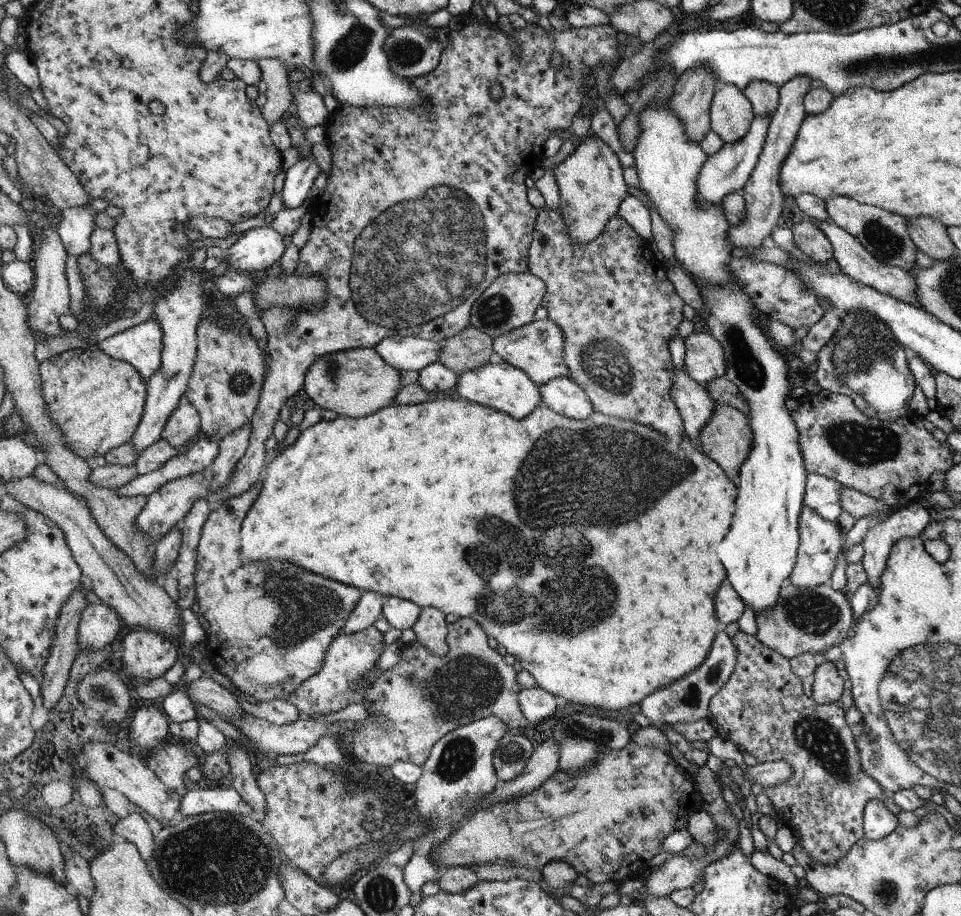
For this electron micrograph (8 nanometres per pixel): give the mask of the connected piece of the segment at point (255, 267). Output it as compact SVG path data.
M270 225L268 227L262 226L250 229L246 234L240 234L239 238L234 244L230 244L230 248L226 253L225 262L228 266L235 270L242 270L242 272L260 272L260 270L268 270L275 262L277 262L287 251L284 246L283 236L280 236Z

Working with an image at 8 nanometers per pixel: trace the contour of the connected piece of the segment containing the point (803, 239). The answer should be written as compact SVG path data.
M805 217L791 229L796 246L810 261L824 263L833 258L834 248L828 237L808 218Z

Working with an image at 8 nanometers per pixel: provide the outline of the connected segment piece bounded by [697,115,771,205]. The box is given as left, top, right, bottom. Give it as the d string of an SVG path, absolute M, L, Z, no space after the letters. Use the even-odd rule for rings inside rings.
M768 115L754 116L746 136L733 143L724 143L723 147L707 160L697 181L699 205L720 205L727 194L742 192L762 154L770 121Z

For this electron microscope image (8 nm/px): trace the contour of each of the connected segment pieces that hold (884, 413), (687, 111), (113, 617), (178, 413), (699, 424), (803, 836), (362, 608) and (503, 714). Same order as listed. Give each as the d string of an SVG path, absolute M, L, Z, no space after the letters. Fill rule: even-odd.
M863 310L842 314L834 336L817 352L818 368L814 376L822 390L830 393L848 395L855 405L868 417L891 421L910 412L909 401L916 394L916 377L912 374L910 350L904 346L880 317Z
M704 65L687 68L675 84L668 106L685 122L687 134L693 141L702 141L711 128L711 102L714 100L714 91L718 84L719 80L715 72Z
M88 604L77 628L79 650L102 650L114 642L120 630L120 619L116 610L108 604Z
M184 395L163 430L162 440L166 440L174 450L179 451L180 448L187 446L186 443L196 437L200 430L200 414Z
M684 369L673 370L672 400L679 407L679 413L686 424L685 432L697 441L702 427L709 421L716 406L704 384L696 382Z
M749 604L737 620L740 630L731 638L737 661L726 684L712 696L709 714L717 734L730 739L741 751L753 754L763 763L786 760L793 766L792 779L783 785L764 788L764 793L772 800L776 809L776 820L787 824L797 836L797 842L807 850L812 860L832 866L846 856L856 842L865 836L863 831L863 810L872 799L881 800L894 814L900 807L886 794L883 787L864 771L859 761L852 732L844 720L844 710L840 703L821 705L808 698L803 690L802 679L791 669L789 659L771 648L765 647L756 637L757 622L755 612Z
M365 591L350 613L349 620L342 627L341 632L350 634L360 632L372 626L382 616L387 597L377 592Z
M461 616L456 622L450 623L448 628L449 649L444 656L430 653L418 640L412 641L407 643L407 649L402 652L398 663L381 673L370 685L363 702L369 712L368 718L360 724L346 726L349 730L342 737L336 738L340 748L347 752L350 759L368 762L376 771L383 770L386 766L391 767L397 760L422 766L442 737L468 723L486 717L498 717L509 732L519 731L520 728L528 726L530 722L524 716L520 704L522 688L516 682L516 672L512 666L504 662L504 658L496 650L490 648L489 636L481 625L468 616ZM375 712L382 712L392 722L390 730L382 730L374 724L372 714Z

